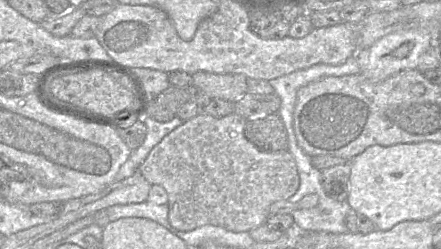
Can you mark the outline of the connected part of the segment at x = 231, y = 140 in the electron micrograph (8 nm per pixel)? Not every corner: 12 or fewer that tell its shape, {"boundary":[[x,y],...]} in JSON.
{"boundary":[[246,119],[184,121],[138,167],[181,231],[249,232],[300,178]]}

